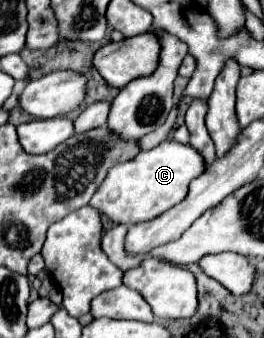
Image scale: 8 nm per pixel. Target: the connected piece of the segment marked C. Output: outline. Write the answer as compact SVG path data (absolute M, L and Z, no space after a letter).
M164 141L158 147L150 151L140 151L134 159L110 169L108 177L92 197L90 205L106 213L108 219L118 225L150 221L180 203L188 193L190 181L202 175L204 171L204 157L200 157L196 149L178 141Z

